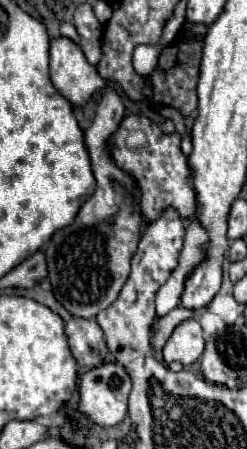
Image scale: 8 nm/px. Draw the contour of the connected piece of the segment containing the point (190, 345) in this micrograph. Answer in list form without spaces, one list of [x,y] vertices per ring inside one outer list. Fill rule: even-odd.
[[[190,318],[182,322],[170,336],[170,340],[164,346],[164,360],[180,362],[182,366],[194,364],[204,352],[204,338],[202,338],[202,326]]]

